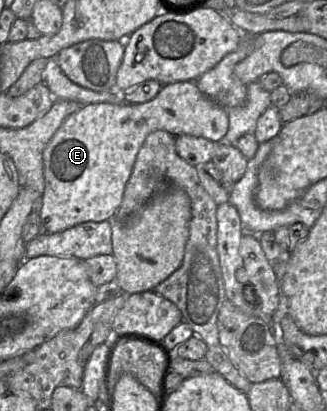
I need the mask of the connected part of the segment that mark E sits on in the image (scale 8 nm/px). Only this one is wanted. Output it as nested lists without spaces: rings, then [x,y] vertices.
[[[195,81],[163,85],[158,94],[145,103],[93,103],[82,106],[64,120],[43,150],[45,188],[37,204],[42,232],[58,233],[88,221],[113,220],[137,154],[150,133],[163,130],[175,136],[203,137],[217,143],[224,140],[228,126],[227,110],[203,94]]]

